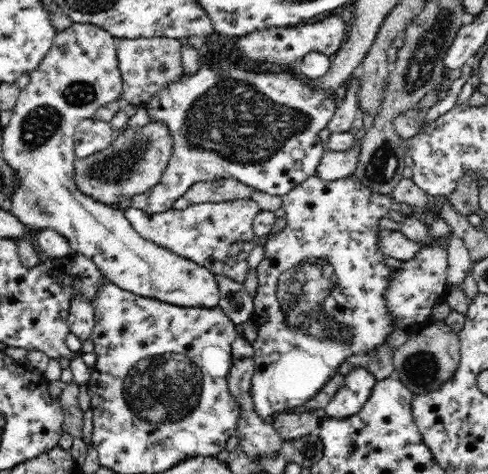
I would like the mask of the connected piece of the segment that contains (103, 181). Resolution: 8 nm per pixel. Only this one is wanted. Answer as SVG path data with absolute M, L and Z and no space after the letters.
M150 121L142 128L124 127L104 149L75 162L75 182L82 193L95 201L116 206L126 198L144 194L162 179L174 141L166 123Z

